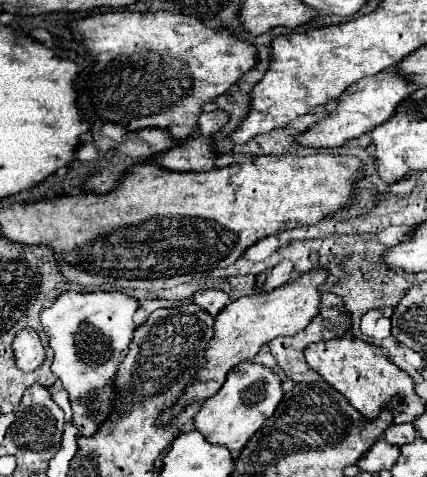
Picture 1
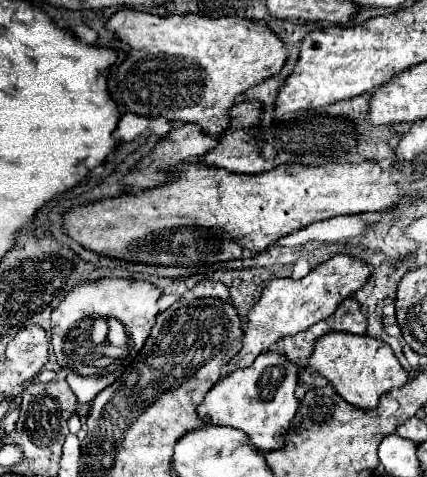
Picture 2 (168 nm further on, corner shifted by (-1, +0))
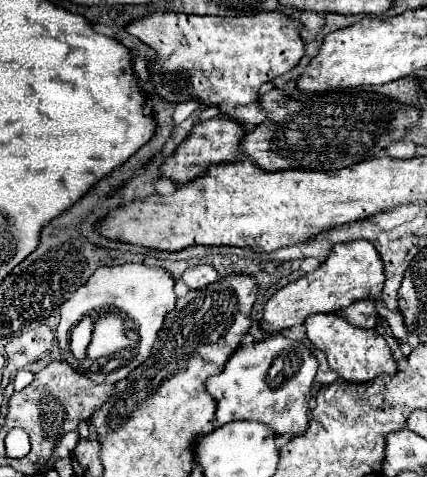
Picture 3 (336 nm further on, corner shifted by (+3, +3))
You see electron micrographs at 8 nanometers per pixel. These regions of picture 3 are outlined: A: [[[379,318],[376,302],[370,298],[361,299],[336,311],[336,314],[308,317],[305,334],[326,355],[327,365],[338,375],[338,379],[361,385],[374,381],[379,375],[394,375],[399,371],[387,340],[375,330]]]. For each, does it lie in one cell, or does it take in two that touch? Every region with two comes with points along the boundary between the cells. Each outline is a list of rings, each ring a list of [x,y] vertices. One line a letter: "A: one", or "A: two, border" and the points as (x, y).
A: two, border (335, 315), (341, 316), (356, 326), (374, 329)

